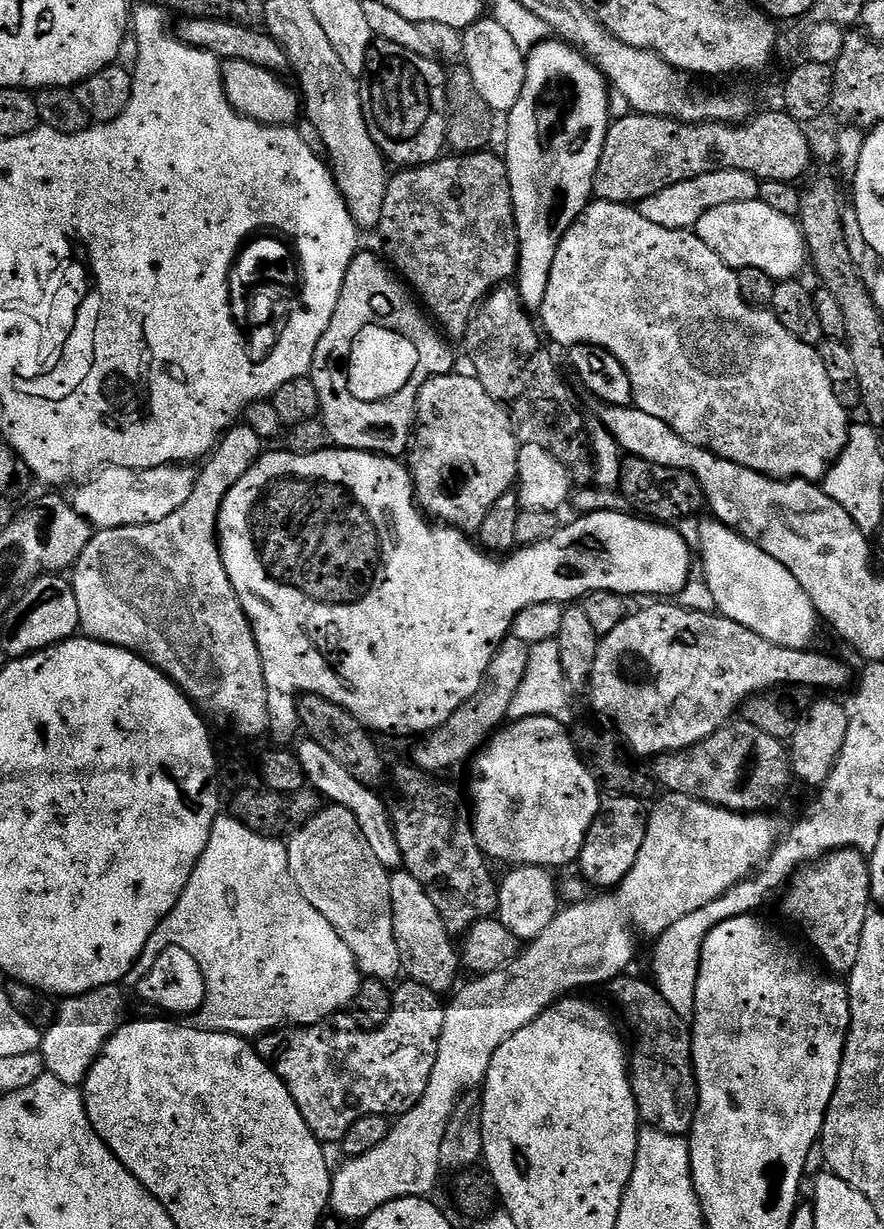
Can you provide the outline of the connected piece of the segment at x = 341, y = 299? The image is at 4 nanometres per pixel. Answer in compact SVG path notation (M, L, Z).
M360 250L350 262L342 294L338 294L338 306L334 306L334 318L330 318L330 326L326 326L318 350L314 350L310 375L314 390L318 390L319 419L323 420L329 441L335 447L400 458L409 451L414 436L418 394L427 380L453 371L452 352L448 349L449 341L414 299L407 283L377 256Z

